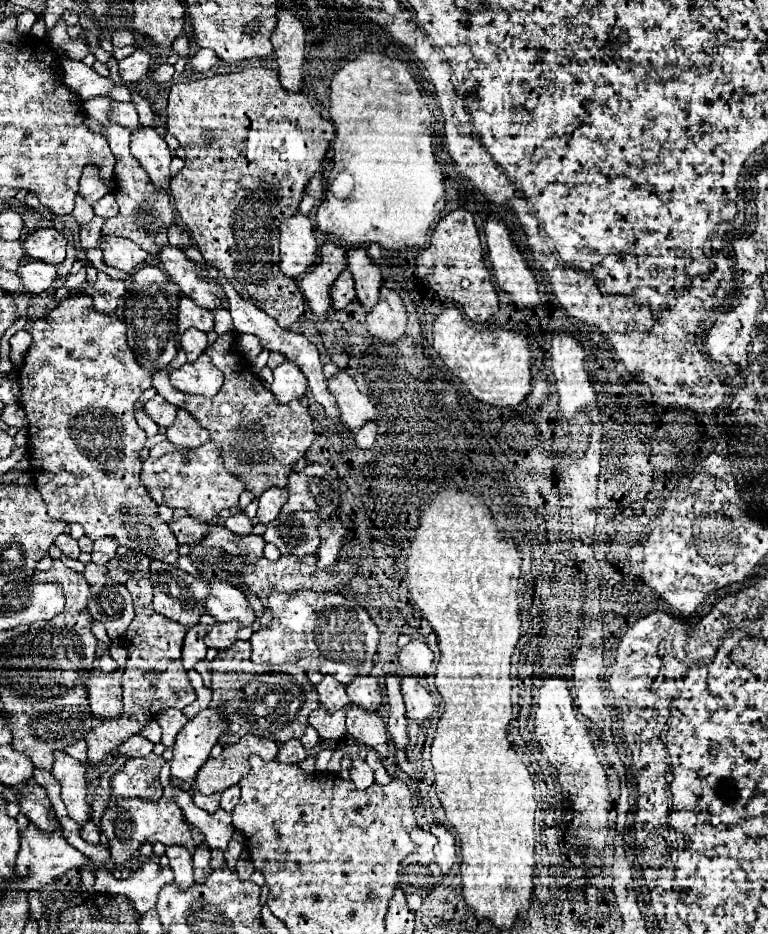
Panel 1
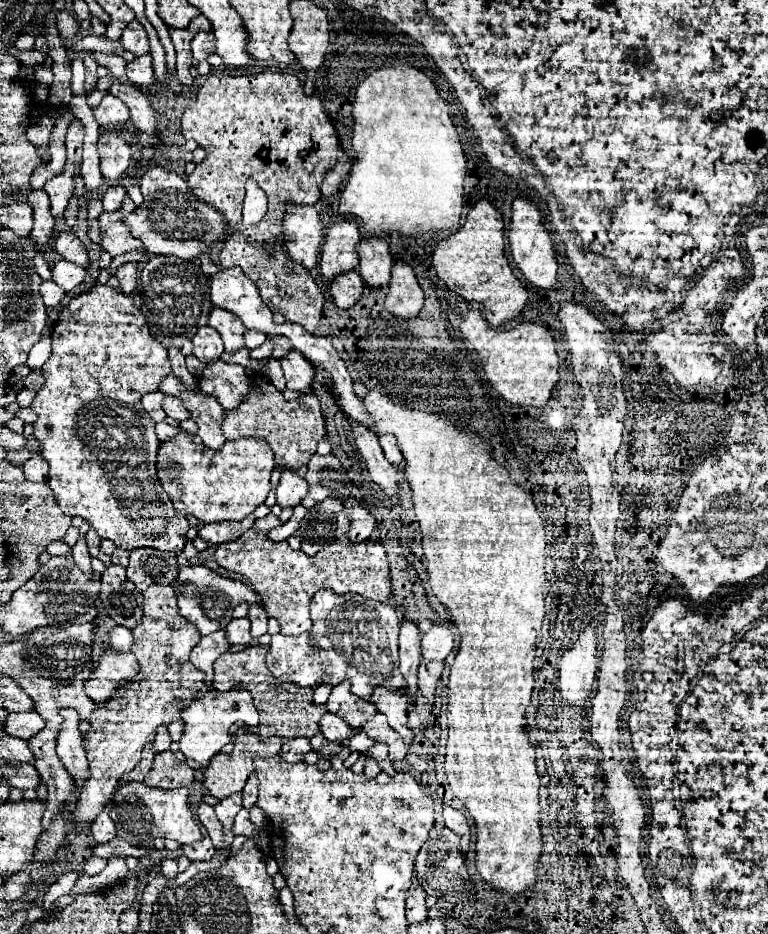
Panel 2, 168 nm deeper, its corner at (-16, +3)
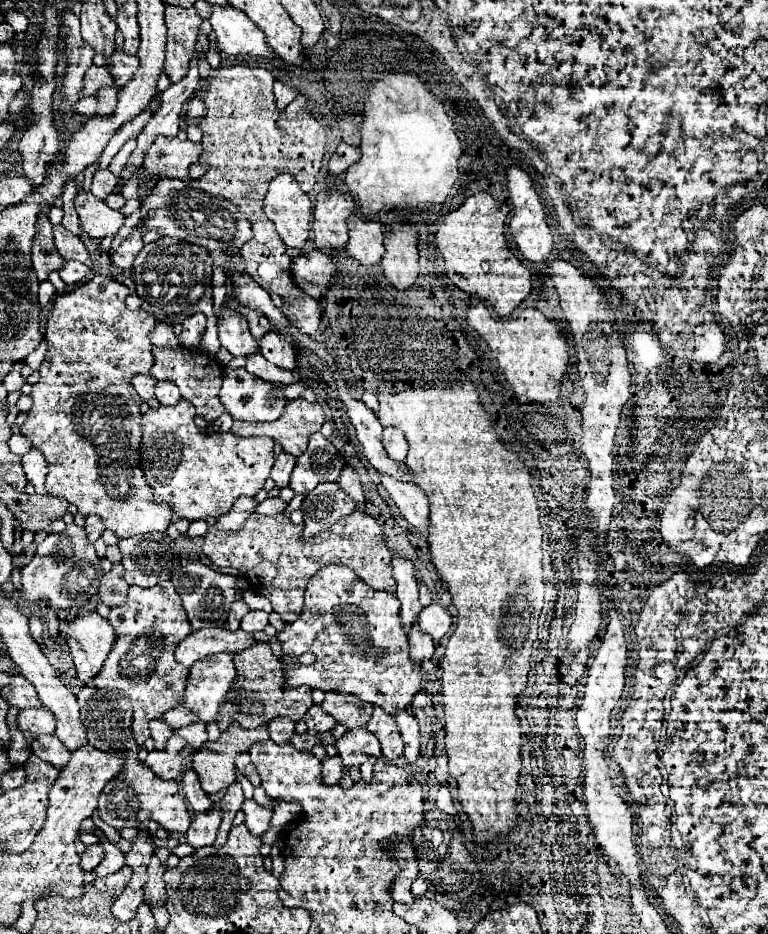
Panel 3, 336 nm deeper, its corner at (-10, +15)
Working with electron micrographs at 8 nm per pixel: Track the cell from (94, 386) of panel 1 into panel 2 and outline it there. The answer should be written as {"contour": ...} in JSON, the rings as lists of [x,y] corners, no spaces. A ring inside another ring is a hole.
{"contour":[[[108,285],[92,287],[86,293],[80,293],[78,297],[74,297],[60,311],[60,317],[58,317],[56,325],[52,327],[52,335],[50,337],[52,337],[52,355],[50,355],[50,359],[42,367],[42,375],[44,375],[46,381],[44,381],[42,389],[36,393],[36,397],[32,401],[32,409],[38,411],[38,421],[34,423],[34,437],[40,443],[42,457],[50,465],[48,483],[50,483],[50,487],[54,491],[54,497],[56,497],[60,509],[66,515],[72,515],[72,517],[78,515],[78,517],[86,519],[96,529],[96,533],[102,539],[110,539],[110,541],[114,541],[116,547],[122,547],[126,551],[132,551],[132,549],[138,549],[138,547],[154,547],[154,549],[160,549],[160,551],[172,551],[172,553],[180,555],[184,545],[188,543],[186,533],[190,529],[190,523],[188,523],[188,519],[184,515],[180,515],[172,507],[170,497],[164,493],[164,489],[162,489],[162,485],[160,485],[160,481],[156,477],[156,453],[158,453],[160,441],[158,441],[156,431],[154,431],[154,421],[148,417],[148,413],[144,413],[144,409],[140,405],[140,397],[144,393],[148,393],[148,391],[156,391],[160,381],[170,375],[168,351],[164,349],[164,345],[156,343],[156,339],[150,335],[142,311],[134,307],[132,295],[124,295],[124,293],[120,293],[120,289],[112,289]]]}

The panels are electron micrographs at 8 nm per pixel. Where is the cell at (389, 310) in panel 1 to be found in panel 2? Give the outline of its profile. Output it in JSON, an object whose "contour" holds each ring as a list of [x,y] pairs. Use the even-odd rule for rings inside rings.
{"contour":[[[398,261],[392,269],[388,295],[384,301],[386,311],[402,319],[414,319],[418,317],[422,305],[424,305],[424,293],[418,285],[414,271],[406,263]]]}

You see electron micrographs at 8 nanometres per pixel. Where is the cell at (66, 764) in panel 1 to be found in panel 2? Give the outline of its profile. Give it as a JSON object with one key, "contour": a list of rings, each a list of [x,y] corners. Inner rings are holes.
{"contour":[[[62,709],[62,729],[58,735],[58,757],[72,775],[74,783],[78,789],[82,789],[90,777],[90,767],[86,761],[86,751],[82,749],[82,739],[80,739],[80,729],[78,729],[78,713],[72,713],[74,709]]]}

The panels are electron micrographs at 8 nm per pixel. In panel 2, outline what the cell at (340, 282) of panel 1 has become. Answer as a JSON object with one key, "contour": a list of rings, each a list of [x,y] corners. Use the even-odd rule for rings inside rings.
{"contour":[[[348,271],[348,273],[342,273],[340,277],[336,277],[336,281],[332,281],[332,285],[328,285],[328,291],[330,291],[336,307],[350,309],[362,297],[364,281],[358,275],[358,271]]]}

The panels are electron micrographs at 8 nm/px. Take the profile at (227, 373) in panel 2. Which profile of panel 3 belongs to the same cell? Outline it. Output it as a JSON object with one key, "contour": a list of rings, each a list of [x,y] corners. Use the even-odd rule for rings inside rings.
{"contour":[[[226,369],[224,373],[224,385],[220,389],[220,401],[224,403],[226,411],[232,415],[236,421],[246,421],[246,423],[262,423],[262,421],[276,421],[282,417],[284,407],[288,399],[284,397],[284,391],[280,385],[268,383],[246,369]]]}

